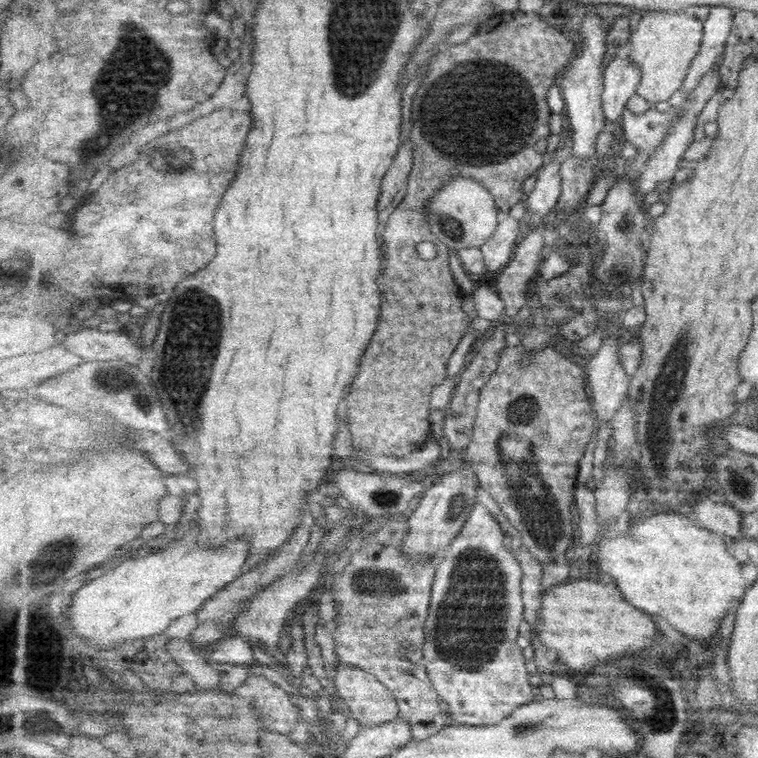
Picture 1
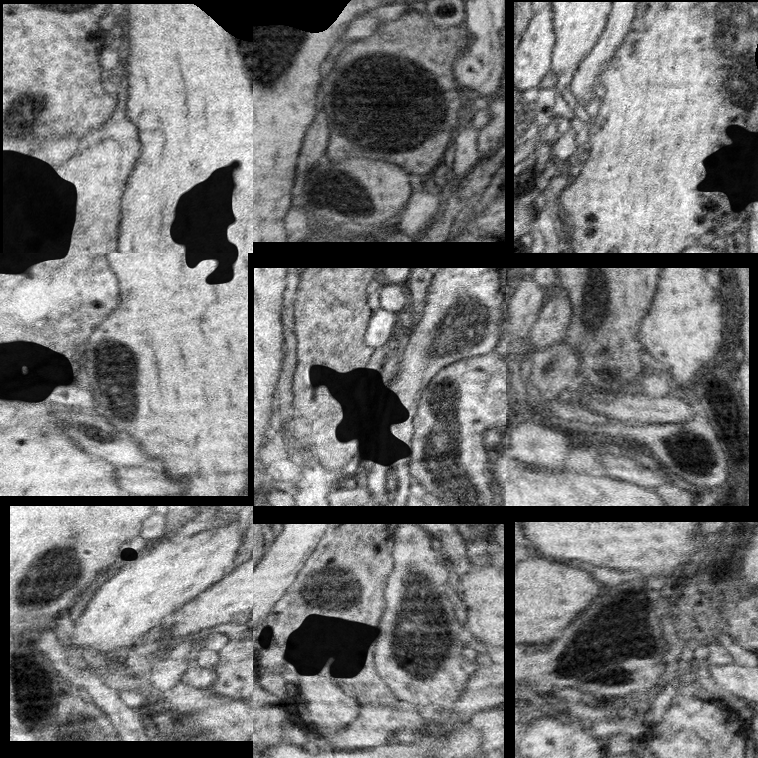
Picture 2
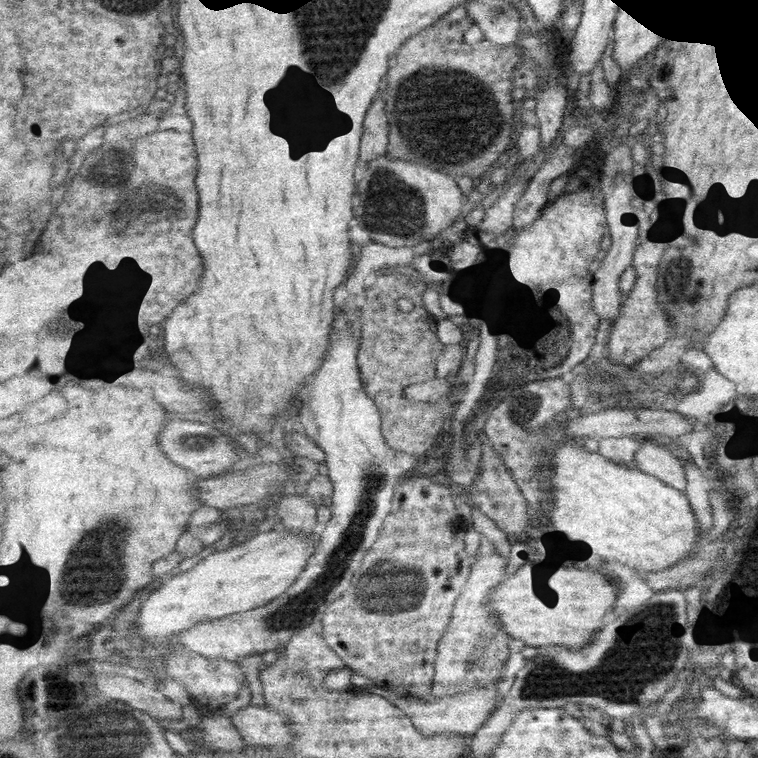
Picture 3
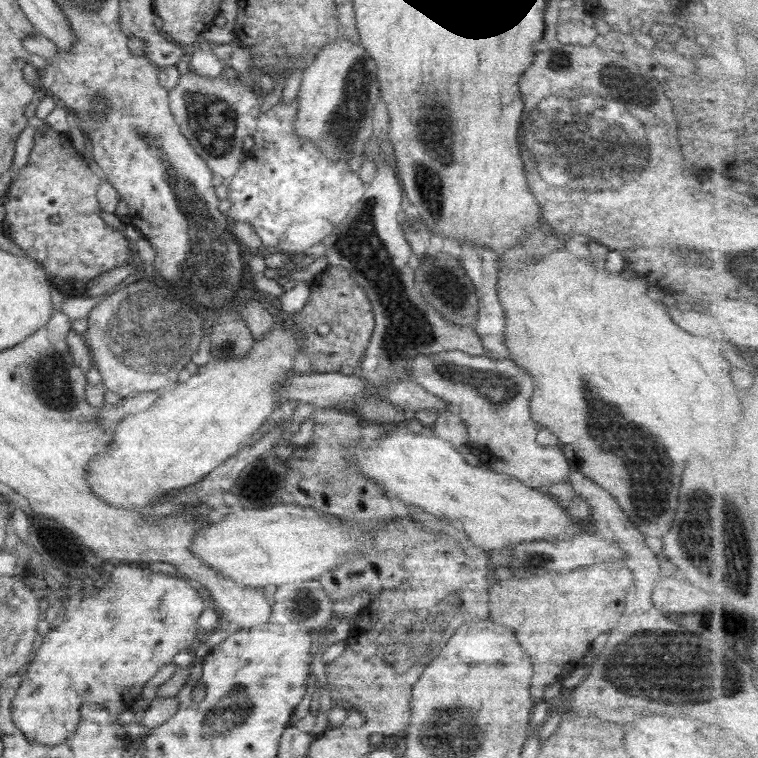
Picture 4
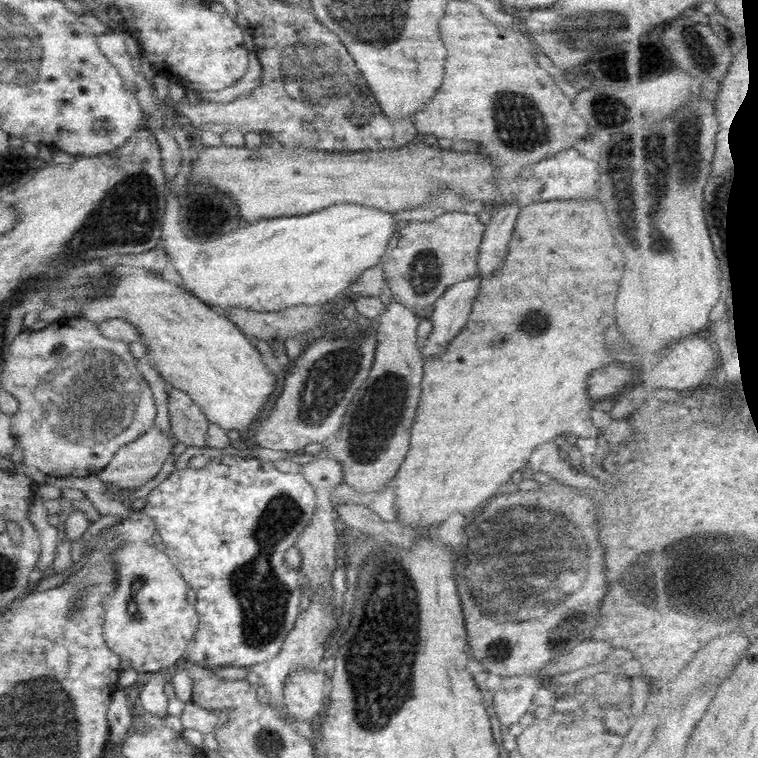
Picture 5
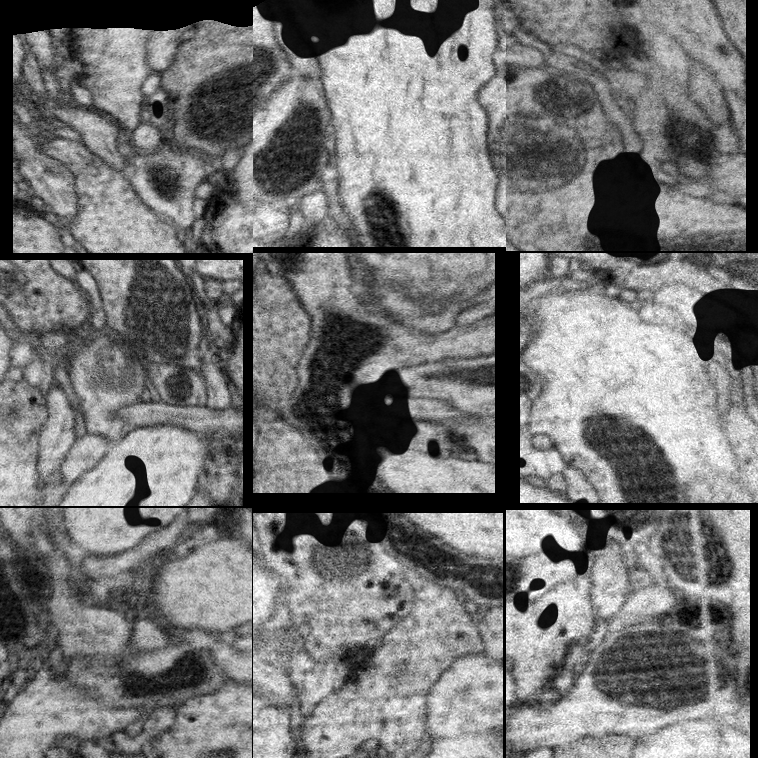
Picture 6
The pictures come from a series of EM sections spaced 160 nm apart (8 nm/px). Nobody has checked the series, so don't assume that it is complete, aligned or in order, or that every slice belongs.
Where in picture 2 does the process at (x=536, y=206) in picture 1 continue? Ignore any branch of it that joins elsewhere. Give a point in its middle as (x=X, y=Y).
(x=467, y=158)

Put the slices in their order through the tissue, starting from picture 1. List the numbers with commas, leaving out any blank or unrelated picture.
1, 2, 3, 6, 4, 5

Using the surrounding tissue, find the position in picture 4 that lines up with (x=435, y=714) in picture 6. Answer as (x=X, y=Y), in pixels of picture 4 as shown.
(x=440, y=684)

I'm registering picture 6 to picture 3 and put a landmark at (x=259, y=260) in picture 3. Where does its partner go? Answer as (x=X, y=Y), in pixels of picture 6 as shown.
(x=441, y=214)

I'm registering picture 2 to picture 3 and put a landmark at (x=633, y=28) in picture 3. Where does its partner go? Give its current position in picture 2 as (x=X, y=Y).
(x=576, y=18)

